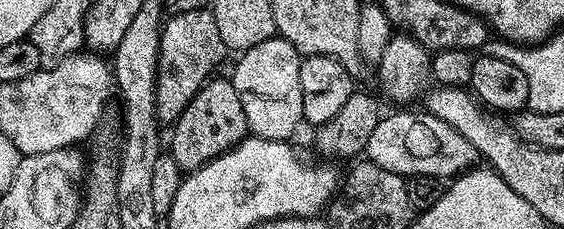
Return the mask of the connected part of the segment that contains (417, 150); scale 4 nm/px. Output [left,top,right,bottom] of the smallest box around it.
[366,109,477,181]

